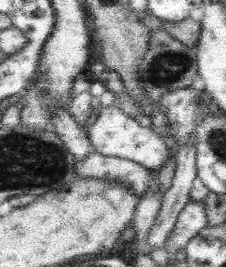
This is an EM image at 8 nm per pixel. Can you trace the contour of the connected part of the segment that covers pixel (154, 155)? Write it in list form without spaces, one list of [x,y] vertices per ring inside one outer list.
[[[116,106],[99,107],[88,132],[97,153],[132,161],[147,170],[158,171],[170,156],[166,151],[166,145],[158,139],[154,130],[148,128],[146,124],[139,124],[134,119],[126,117]]]

